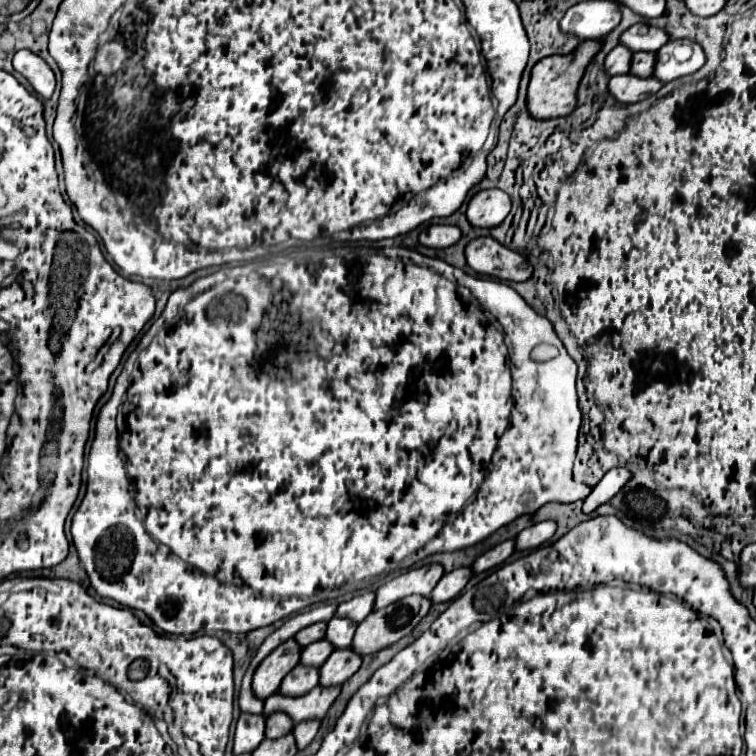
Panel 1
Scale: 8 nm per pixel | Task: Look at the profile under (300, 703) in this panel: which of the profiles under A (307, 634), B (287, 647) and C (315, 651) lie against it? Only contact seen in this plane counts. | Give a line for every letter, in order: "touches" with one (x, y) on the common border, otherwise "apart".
A: apart
B: touches (271, 695)
C: apart

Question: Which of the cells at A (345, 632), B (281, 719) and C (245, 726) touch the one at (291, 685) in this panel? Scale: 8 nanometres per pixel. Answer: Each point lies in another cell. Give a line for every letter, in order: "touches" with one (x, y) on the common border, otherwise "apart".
A: apart
B: apart
C: apart

